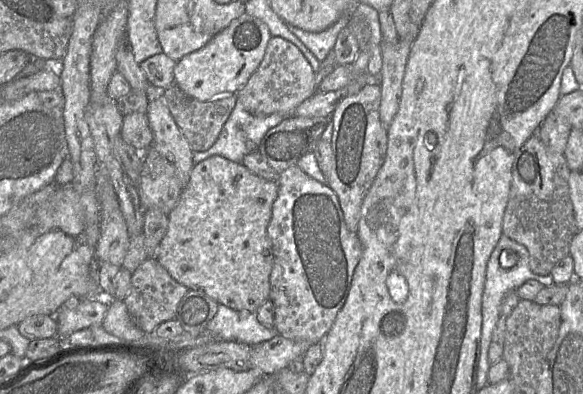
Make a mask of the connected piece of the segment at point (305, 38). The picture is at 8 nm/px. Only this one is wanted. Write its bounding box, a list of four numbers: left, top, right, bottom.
[287,16,350,62]

